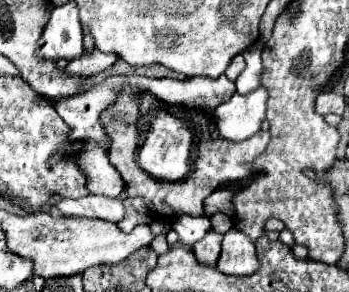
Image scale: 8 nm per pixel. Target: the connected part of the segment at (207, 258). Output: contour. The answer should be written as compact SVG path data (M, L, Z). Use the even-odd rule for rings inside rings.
M208 231L206 237L192 247L194 253L196 253L198 263L204 263L206 267L216 267L218 255L220 255L220 241L222 241L220 233Z

